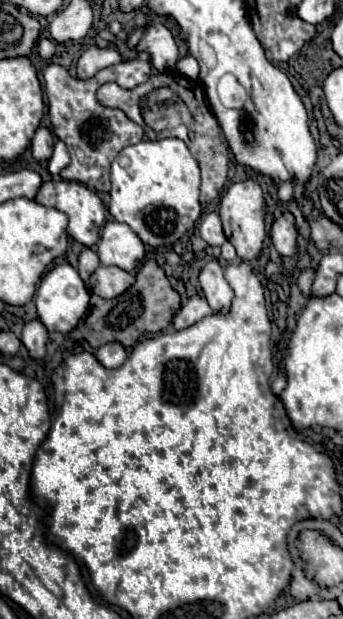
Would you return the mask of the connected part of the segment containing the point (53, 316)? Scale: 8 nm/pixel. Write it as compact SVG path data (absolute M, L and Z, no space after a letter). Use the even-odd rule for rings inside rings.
M59 263L41 279L41 285L35 293L35 305L39 319L47 327L47 331L69 333L81 321L89 307L89 291L81 281L79 273L69 263Z

